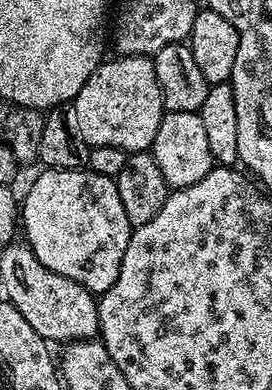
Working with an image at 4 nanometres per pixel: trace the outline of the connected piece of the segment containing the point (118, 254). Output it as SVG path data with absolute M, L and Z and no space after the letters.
M95 171L41 172L34 179L34 184L26 191L26 200L20 203L20 227L26 236L25 242L36 253L40 265L44 265L52 273L60 273L60 277L68 277L84 289L101 293L112 289L116 277L120 273L120 265L124 261L124 253L128 249L131 226L128 216L124 214L124 204L120 201L118 184L115 180L96 174Z

